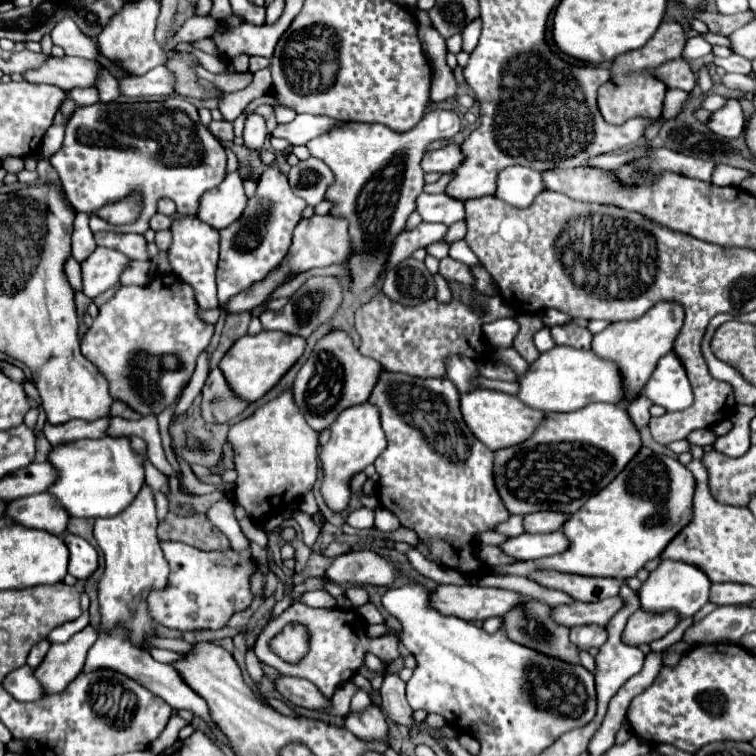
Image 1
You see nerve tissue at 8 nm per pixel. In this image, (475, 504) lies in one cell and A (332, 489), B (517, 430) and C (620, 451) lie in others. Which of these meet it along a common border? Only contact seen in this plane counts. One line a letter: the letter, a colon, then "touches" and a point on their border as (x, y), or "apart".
A: touches (381, 427)
B: touches (471, 430)
C: touches (497, 488)

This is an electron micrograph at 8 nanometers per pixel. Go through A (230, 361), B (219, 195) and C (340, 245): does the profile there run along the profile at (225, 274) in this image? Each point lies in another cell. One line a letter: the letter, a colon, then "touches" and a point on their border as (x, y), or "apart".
A: apart
B: touches (238, 217)
C: touches (291, 241)

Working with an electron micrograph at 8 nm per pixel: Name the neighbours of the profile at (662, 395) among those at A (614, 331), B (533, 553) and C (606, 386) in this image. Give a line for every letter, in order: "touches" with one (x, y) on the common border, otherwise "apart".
A: touches (655, 368)
B: apart
C: apart

